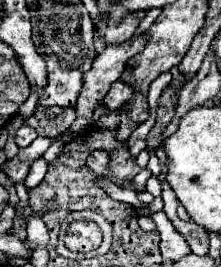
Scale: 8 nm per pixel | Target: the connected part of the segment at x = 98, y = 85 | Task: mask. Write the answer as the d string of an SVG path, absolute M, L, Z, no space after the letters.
M145 36L131 38L129 44L109 46L105 48L95 60L89 72L85 72L83 78L83 90L77 98L77 116L83 116L87 120L93 118L95 108L101 104L105 94L109 92L109 86L121 78L121 72L125 70L125 64L129 58L133 58L141 48L145 46Z

